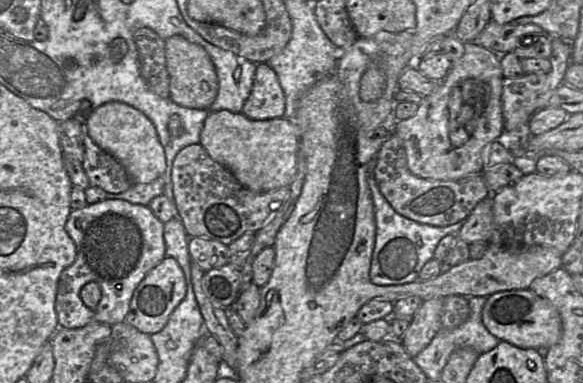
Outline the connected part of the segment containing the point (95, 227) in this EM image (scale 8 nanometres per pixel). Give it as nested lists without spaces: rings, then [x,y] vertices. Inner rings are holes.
[[[108,198],[94,204],[87,204],[81,209],[71,210],[65,230],[75,243],[77,255],[74,262],[61,272],[58,281],[55,301],[58,328],[81,328],[91,322],[103,322],[112,326],[125,321],[134,290],[166,257],[164,223],[154,215],[149,206]],[[89,282],[98,283],[101,289],[101,299],[96,308],[87,307],[80,297],[82,287]]]

